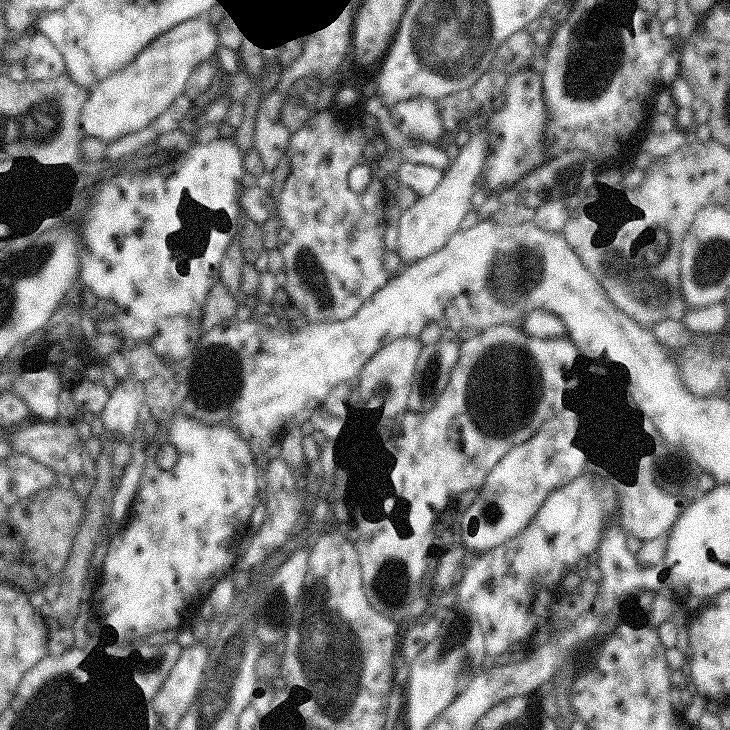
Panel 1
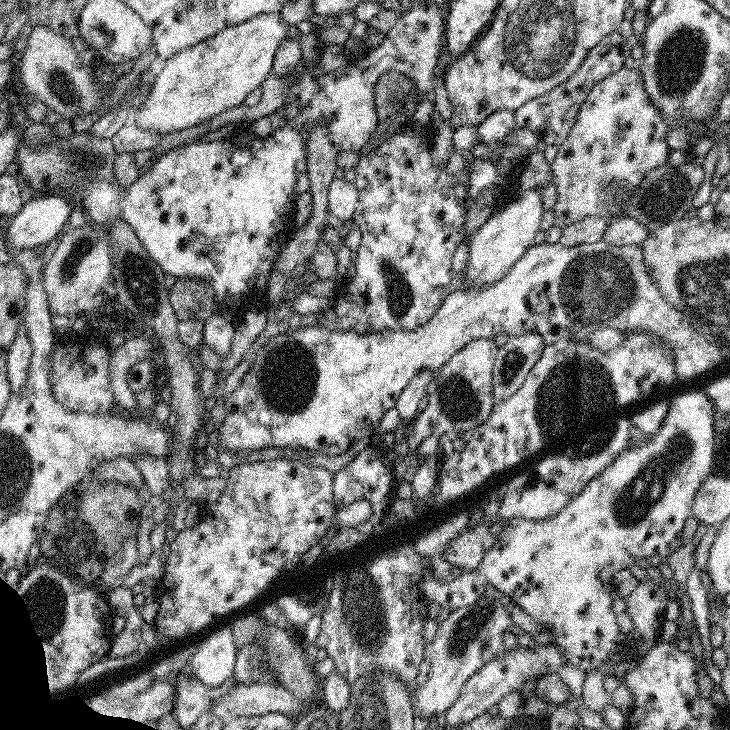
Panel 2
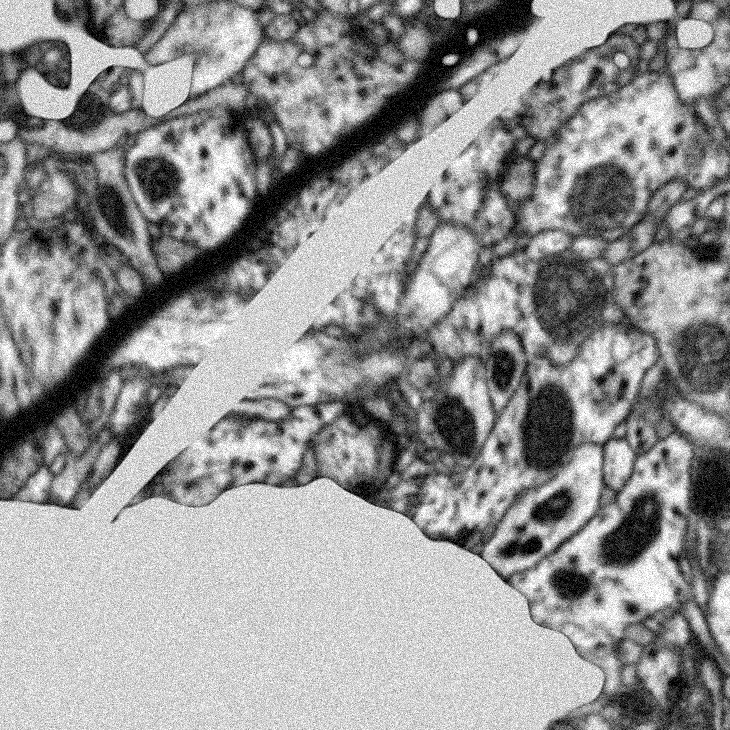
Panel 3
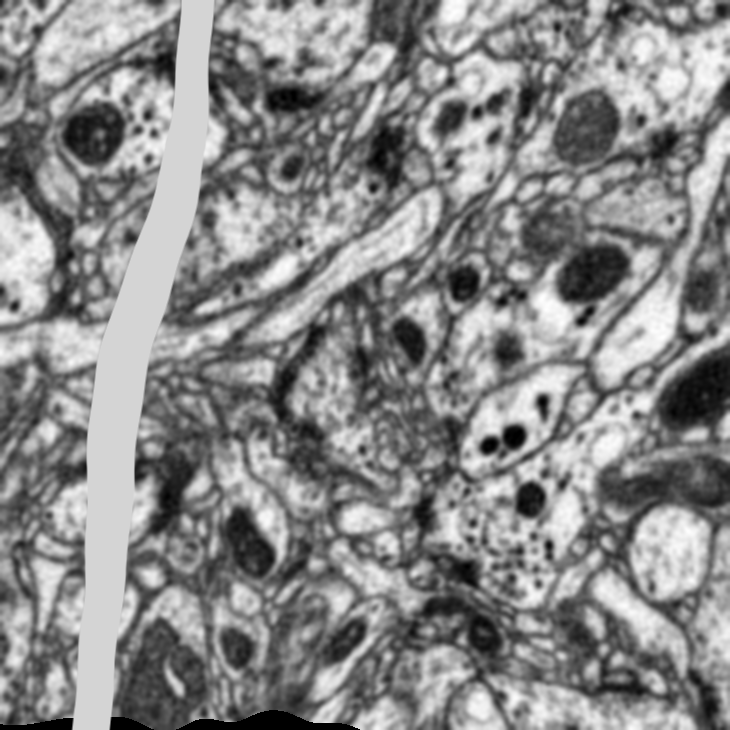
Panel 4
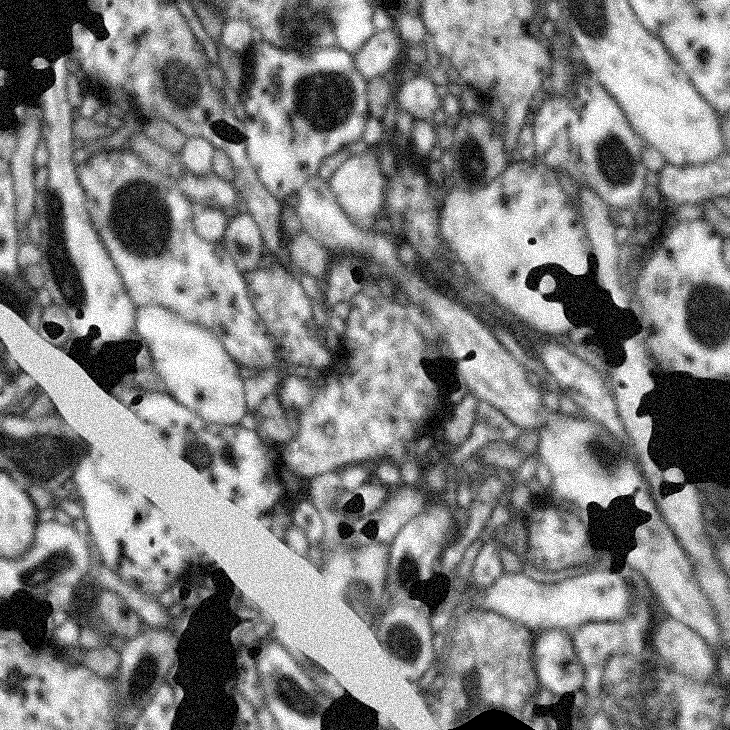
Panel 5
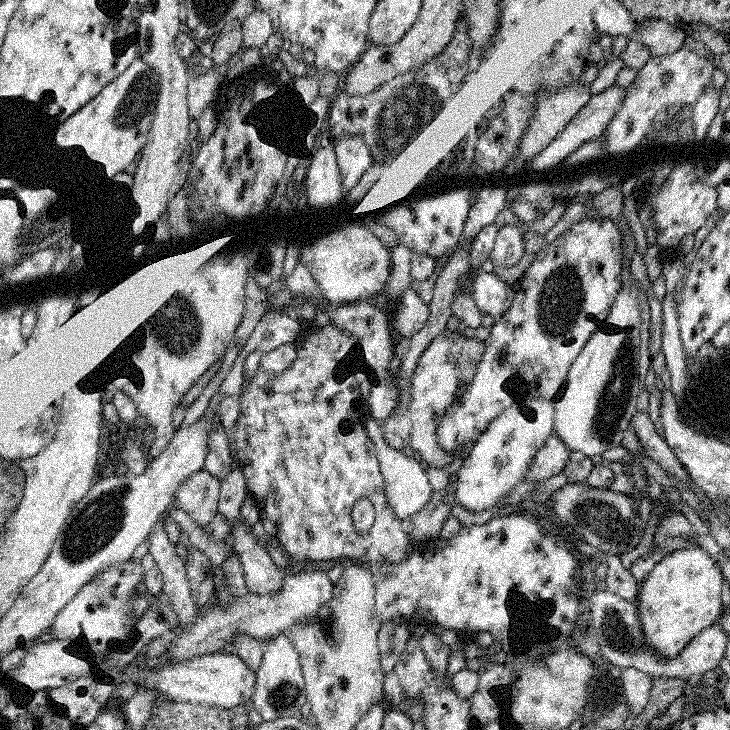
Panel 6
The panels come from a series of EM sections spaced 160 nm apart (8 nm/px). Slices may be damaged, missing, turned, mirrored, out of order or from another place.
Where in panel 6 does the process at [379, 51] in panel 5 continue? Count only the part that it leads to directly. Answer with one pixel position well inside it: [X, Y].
[322, 184]

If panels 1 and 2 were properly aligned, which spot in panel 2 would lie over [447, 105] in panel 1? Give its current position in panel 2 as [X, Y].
[542, 110]

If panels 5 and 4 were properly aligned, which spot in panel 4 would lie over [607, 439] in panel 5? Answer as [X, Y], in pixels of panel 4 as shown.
[45, 414]

